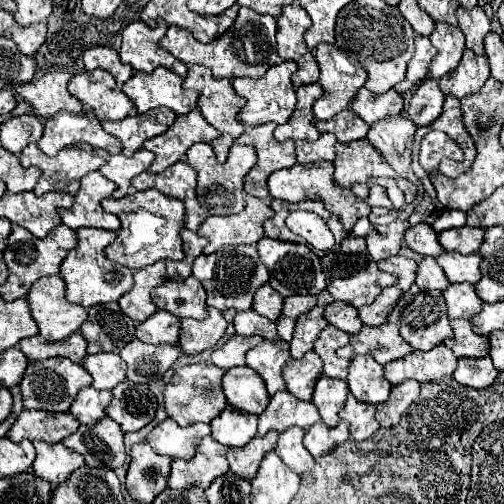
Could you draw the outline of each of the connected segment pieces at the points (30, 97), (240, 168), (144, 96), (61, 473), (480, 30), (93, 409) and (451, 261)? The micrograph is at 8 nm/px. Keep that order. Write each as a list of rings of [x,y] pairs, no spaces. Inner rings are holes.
[[[53,71],[41,79],[23,83],[17,87],[17,93],[33,105],[41,117],[53,117],[59,111],[81,113],[81,101],[73,99],[67,91],[71,75],[67,71]]]
[[[197,143],[187,151],[187,163],[197,169],[197,199],[205,207],[209,215],[233,215],[241,213],[245,205],[245,191],[243,191],[243,177],[253,167],[257,155],[251,147],[245,145],[231,145],[229,157],[225,163],[215,159],[215,153],[209,143]]]
[[[157,67],[151,73],[137,71],[125,85],[123,93],[135,101],[137,113],[145,113],[155,107],[169,107],[177,115],[191,113],[197,107],[197,91],[183,89],[183,77]]]
[[[37,441],[33,445],[37,449],[37,457],[33,461],[33,473],[53,483],[53,487],[61,485],[65,479],[69,479],[69,475],[75,469],[85,465],[81,455],[77,455],[75,451],[69,451],[63,443]]]
[[[457,7],[459,29],[465,35],[465,45],[477,55],[483,55],[483,37],[489,33],[489,19],[481,7],[473,7],[473,11]]]
[[[85,387],[77,393],[71,413],[83,425],[93,425],[105,417],[105,407],[111,401],[111,391],[97,391],[93,387]]]
[[[445,251],[437,257],[437,263],[443,267],[443,271],[447,273],[447,279],[451,283],[477,283],[481,279],[481,271],[479,271],[479,263],[481,263],[481,255],[479,253],[471,253],[471,255],[461,255],[461,253],[453,253],[453,251]]]

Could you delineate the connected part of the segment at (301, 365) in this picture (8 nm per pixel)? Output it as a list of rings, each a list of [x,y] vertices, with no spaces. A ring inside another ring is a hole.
[[[315,351],[305,353],[305,357],[299,361],[289,359],[287,365],[283,367],[283,379],[287,383],[287,391],[293,393],[297,399],[311,401],[321,371],[323,371],[323,363]]]

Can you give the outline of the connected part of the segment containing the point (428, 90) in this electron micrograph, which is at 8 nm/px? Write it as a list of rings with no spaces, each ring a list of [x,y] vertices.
[[[427,77],[415,91],[411,105],[409,105],[409,119],[415,125],[429,125],[437,119],[443,109],[445,95],[439,89],[439,79]]]

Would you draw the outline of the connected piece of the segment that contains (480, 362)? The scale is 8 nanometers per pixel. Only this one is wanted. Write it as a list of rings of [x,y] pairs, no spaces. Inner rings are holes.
[[[461,357],[457,363],[457,369],[453,373],[453,377],[457,379],[457,383],[473,387],[473,389],[485,389],[489,387],[495,379],[497,379],[497,369],[491,363],[491,357],[475,357],[475,359],[467,359]]]

